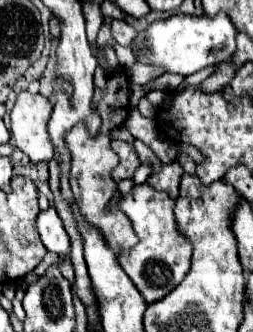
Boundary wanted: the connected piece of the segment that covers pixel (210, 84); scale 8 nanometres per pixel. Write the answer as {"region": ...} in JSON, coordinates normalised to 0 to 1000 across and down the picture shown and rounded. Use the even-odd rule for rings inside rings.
{"region":[[[877,193],[877,199],[854,211],[854,223],[838,223],[830,235],[814,235],[814,241],[798,247],[798,277],[830,283],[830,277],[877,271],[877,265],[917,241],[925,223],[933,223],[933,211],[925,211],[909,193]]]}

